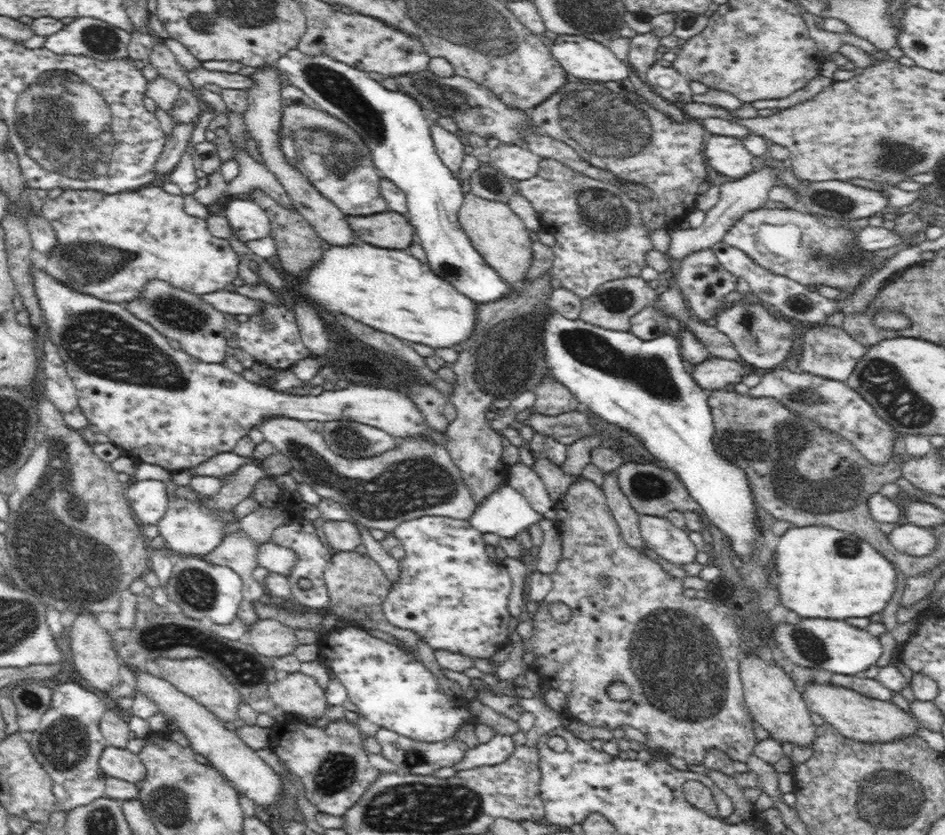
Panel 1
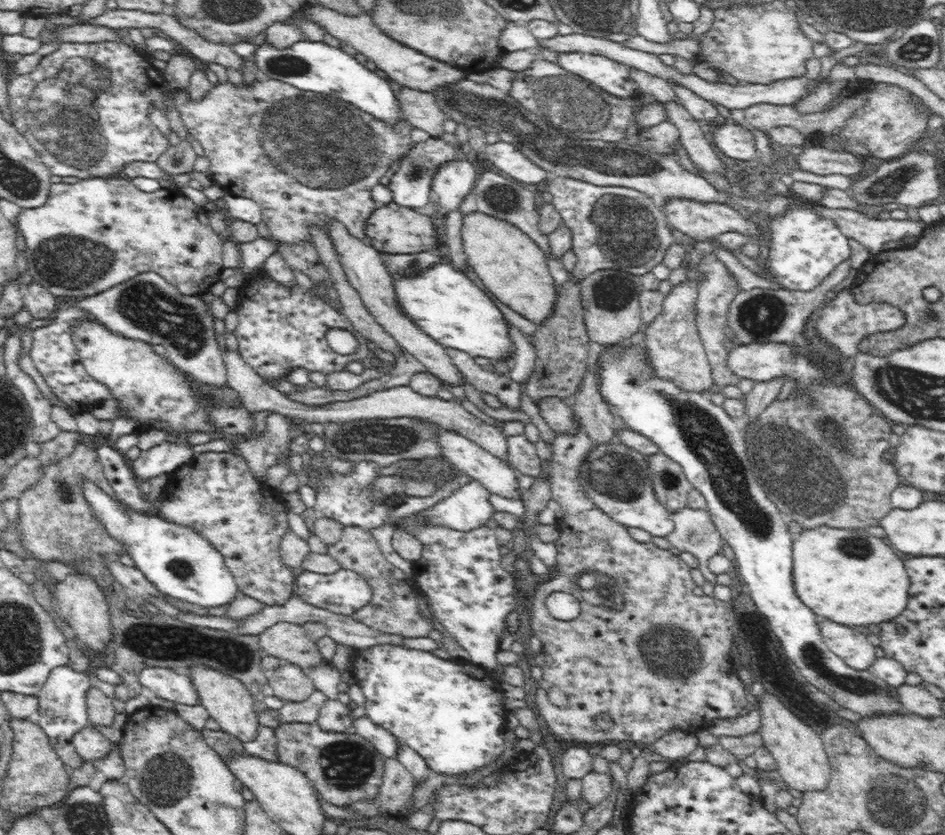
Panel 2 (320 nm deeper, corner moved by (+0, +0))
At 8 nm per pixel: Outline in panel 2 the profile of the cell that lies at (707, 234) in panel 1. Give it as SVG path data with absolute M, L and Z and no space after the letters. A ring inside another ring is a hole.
M805 147L804 152L797 156L802 171L820 176L842 175L860 177L863 162L858 153L832 153L820 147Z

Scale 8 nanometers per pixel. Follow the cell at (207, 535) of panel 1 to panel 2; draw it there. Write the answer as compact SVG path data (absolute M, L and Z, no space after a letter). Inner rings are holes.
M232 450L195 453L192 459L168 473L168 476L167 490L161 494L163 505L158 508L160 516L203 534L205 540L224 557L225 565L233 574L241 594L265 606L284 606L290 598L296 596L295 582L298 570L286 566L279 553L280 543L289 532L286 503L278 490L257 478L242 455L235 455Z

